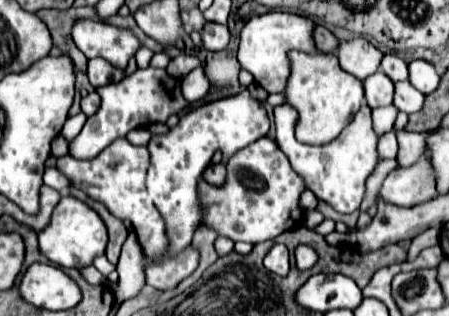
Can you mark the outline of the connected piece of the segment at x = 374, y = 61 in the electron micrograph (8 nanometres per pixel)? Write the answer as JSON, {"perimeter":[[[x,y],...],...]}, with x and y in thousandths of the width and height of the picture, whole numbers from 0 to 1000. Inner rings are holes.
{"perimeter":[[[795,120],[795,127],[777,127],[777,133],[759,133],[759,146],[751,158],[751,184],[768,228],[786,234],[800,253],[813,253],[844,222],[853,165],[844,152],[835,152],[822,127]]]}

